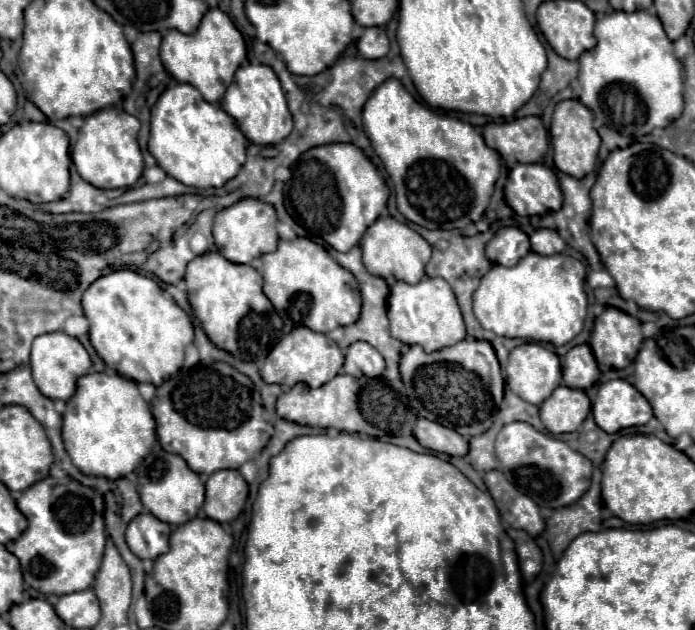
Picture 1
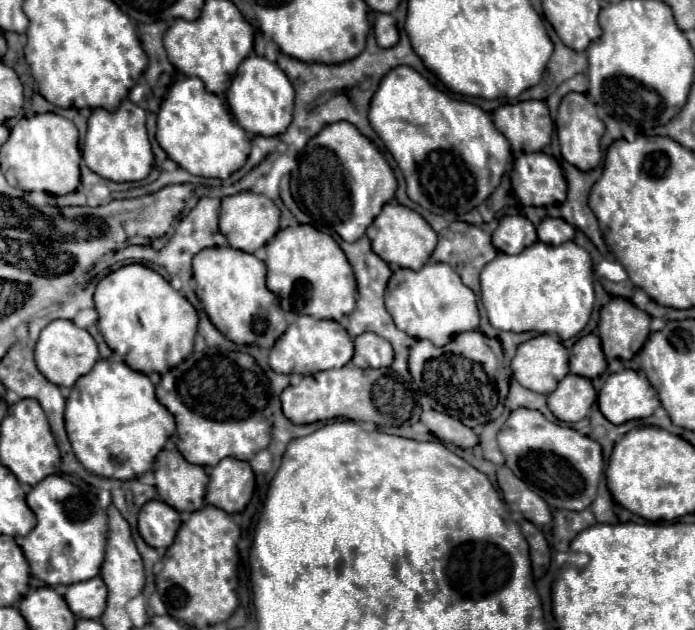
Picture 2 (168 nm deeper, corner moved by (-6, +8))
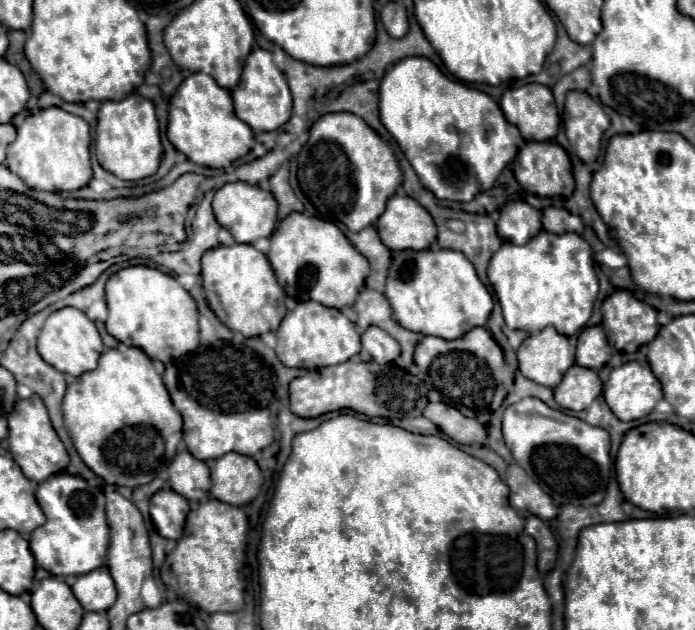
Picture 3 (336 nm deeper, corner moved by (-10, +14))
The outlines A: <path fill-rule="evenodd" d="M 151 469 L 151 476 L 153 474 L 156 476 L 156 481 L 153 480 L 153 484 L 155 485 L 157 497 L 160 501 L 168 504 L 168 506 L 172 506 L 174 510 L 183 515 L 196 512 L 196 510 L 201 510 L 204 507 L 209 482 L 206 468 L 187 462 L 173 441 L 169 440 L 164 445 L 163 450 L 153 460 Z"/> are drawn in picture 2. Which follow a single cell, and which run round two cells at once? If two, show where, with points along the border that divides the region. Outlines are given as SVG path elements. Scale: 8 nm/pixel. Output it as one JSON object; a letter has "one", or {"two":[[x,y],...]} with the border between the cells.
{"A":"one"}

